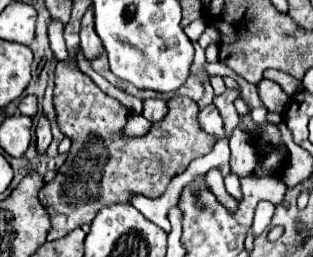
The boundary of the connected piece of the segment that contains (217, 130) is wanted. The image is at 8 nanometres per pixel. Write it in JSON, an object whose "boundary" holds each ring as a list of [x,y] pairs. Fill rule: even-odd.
{"boundary":[[[211,103],[207,105],[201,113],[199,113],[199,121],[201,121],[201,127],[207,131],[207,133],[213,133],[217,137],[223,135],[223,119],[217,111],[217,107]]]}

